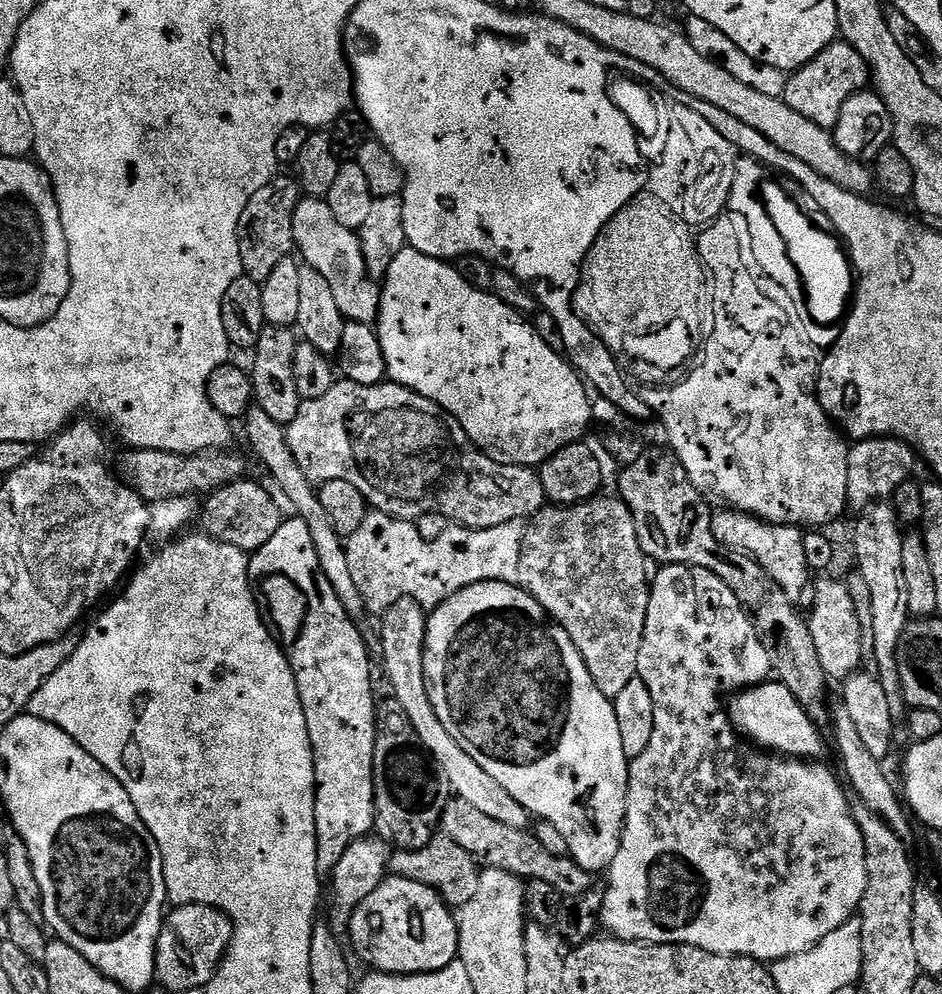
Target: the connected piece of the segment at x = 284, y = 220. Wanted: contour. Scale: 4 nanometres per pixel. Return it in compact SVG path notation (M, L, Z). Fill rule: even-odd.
M278 174L262 190L258 190L246 202L242 218L238 222L238 250L242 258L244 275L258 285L278 266L278 262L289 259L294 252L294 210L302 198L302 189L291 175Z

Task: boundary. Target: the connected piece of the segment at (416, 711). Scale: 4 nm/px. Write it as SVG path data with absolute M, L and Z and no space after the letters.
M410 597L394 602L379 617L380 620L380 652L384 655L384 676L392 687L391 695L406 710L406 718L410 718L410 726L414 726L418 738L426 746L429 754L435 758L443 776L448 779L448 787L459 799L470 802L474 810L503 822L506 826L527 829L530 824L530 814L510 794L506 794L503 786L498 786L498 781L490 778L454 738L450 738L446 726L442 726L438 714L434 714L434 706L430 702L430 694L426 686L426 670L424 669L424 642L428 629L429 613Z

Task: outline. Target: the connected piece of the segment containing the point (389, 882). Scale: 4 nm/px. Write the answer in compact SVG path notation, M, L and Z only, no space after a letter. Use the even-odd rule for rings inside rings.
M389 875L358 907L351 909L348 920L348 936L352 939L351 951L365 960L369 969L389 972L395 976L413 976L419 972L437 972L457 960L459 950L459 926L453 909L430 886L414 882L410 878Z

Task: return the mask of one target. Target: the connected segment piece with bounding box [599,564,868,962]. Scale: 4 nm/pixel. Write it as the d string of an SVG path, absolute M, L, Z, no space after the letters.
M665 564L659 571L650 584L646 626L642 634L642 650L638 650L636 671L637 677L649 687L654 702L654 732L646 750L632 758L628 765L624 833L620 839L618 854L606 869L608 888L603 889L604 905L600 911L599 923L605 933L615 936L617 940L638 940L642 944L689 944L714 954L749 956L761 962L784 959L813 947L831 931L837 930L857 915L862 894L866 894L868 885L866 842L862 842L862 830L852 816L853 805L848 804L849 793L841 777L836 777L826 765L820 764L824 762L809 762L804 758L761 750L742 738L741 733L732 727L732 719L726 711L725 697L765 683L772 676L770 658L762 642L758 642L756 628L738 602L734 590L730 590L730 586L726 586L726 582L722 582L722 578L718 578L710 570L698 566Z

